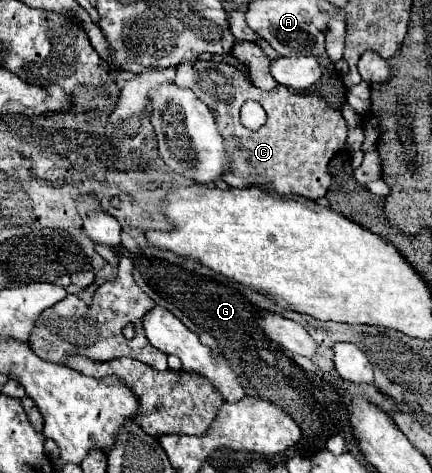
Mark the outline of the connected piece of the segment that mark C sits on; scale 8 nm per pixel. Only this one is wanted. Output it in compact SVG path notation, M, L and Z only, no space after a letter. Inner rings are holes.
M213 60L181 64L177 72L177 86L191 88L213 112L219 132L223 134L227 144L227 156L231 158L231 170L223 174L223 180L229 186L259 186L277 194L303 196L309 200L325 196L331 184L327 164L333 154L345 144L347 122L339 110L327 106L319 92L293 94L285 86L277 86L275 90L263 92L253 86L235 66ZM247 100L259 102L267 112L267 122L257 132L247 130L239 122L239 110Z

